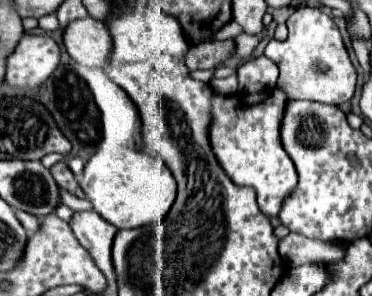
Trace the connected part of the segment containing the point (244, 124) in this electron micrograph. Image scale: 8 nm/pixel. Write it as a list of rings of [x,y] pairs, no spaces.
[[[280,87],[262,93],[212,97],[212,153],[232,183],[238,187],[252,187],[256,191],[258,207],[266,217],[278,215],[282,201],[296,187],[296,169],[290,165],[288,153],[280,143],[282,115],[288,99],[290,97],[280,91]]]

